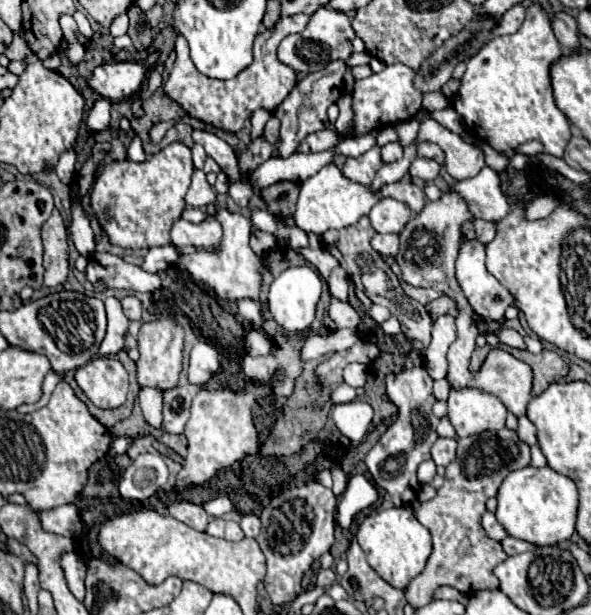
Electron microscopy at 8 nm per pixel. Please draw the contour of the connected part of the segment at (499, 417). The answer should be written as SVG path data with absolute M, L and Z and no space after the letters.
M478 388L450 390L448 418L460 438L504 428L506 414L508 408L490 392Z

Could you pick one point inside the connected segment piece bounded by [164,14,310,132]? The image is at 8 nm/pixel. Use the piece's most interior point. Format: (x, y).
(227, 104)

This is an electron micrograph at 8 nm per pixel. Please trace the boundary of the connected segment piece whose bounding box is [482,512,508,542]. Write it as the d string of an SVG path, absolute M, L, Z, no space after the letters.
M486 512L484 516L482 516L482 526L484 526L484 530L486 530L486 534L492 538L492 540L504 540L508 534L506 534L506 530L502 528L502 524L496 520L496 516L492 514L492 512Z

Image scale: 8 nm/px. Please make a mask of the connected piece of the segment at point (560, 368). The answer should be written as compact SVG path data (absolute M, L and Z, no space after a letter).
M512 348L512 356L526 362L534 372L534 390L532 394L538 396L544 392L550 384L560 382L568 376L568 364L552 350L542 350L540 354L530 354L526 350Z

